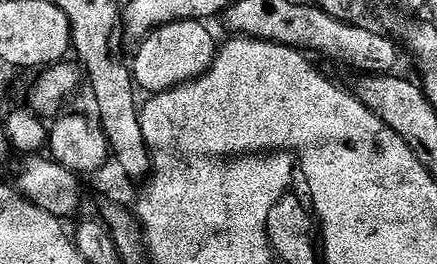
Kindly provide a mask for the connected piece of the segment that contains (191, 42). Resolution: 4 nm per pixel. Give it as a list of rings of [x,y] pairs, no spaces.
[[[204,21],[172,22],[160,26],[151,32],[136,47],[137,55],[131,61],[133,80],[142,91],[149,90],[150,95],[162,94],[165,90],[174,90],[182,82],[192,82],[213,67],[217,58],[219,42],[213,39]]]

